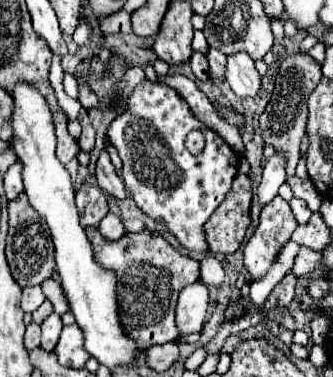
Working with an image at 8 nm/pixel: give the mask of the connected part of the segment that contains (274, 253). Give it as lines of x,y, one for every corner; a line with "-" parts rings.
280,195
264,207
260,213
260,223
244,247
244,267
250,275
250,283
264,279
296,227
298,221
290,211
288,201

